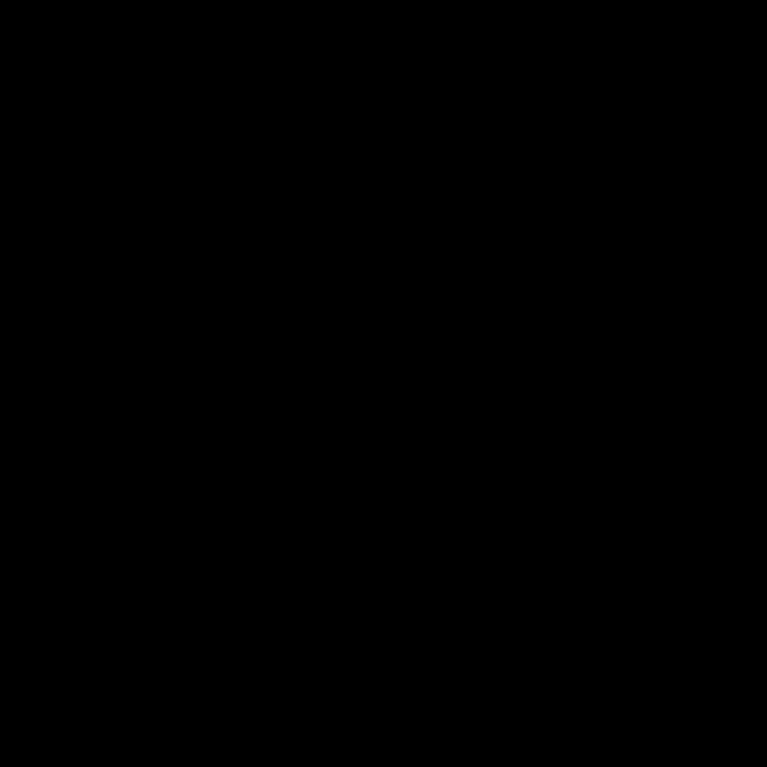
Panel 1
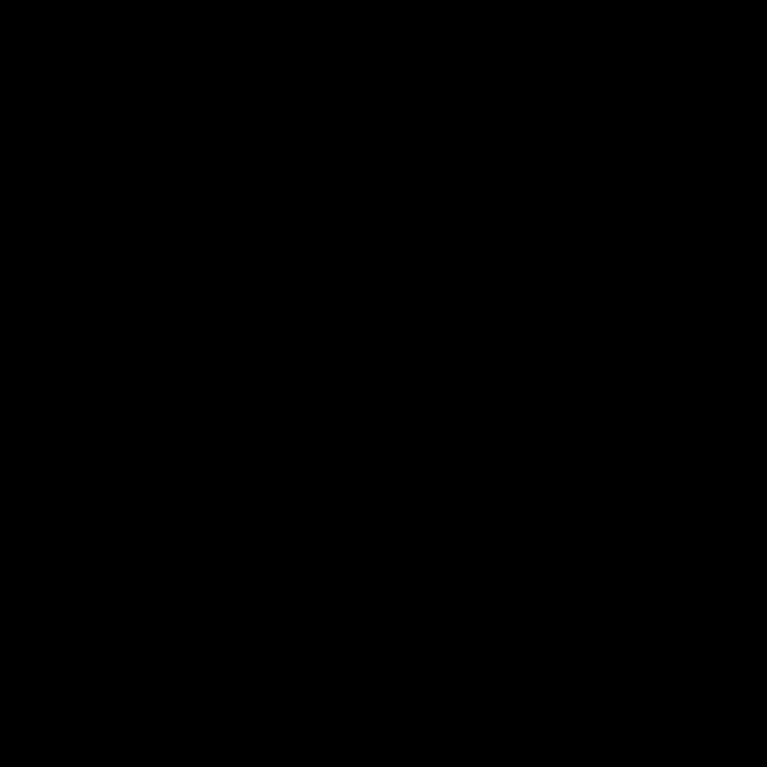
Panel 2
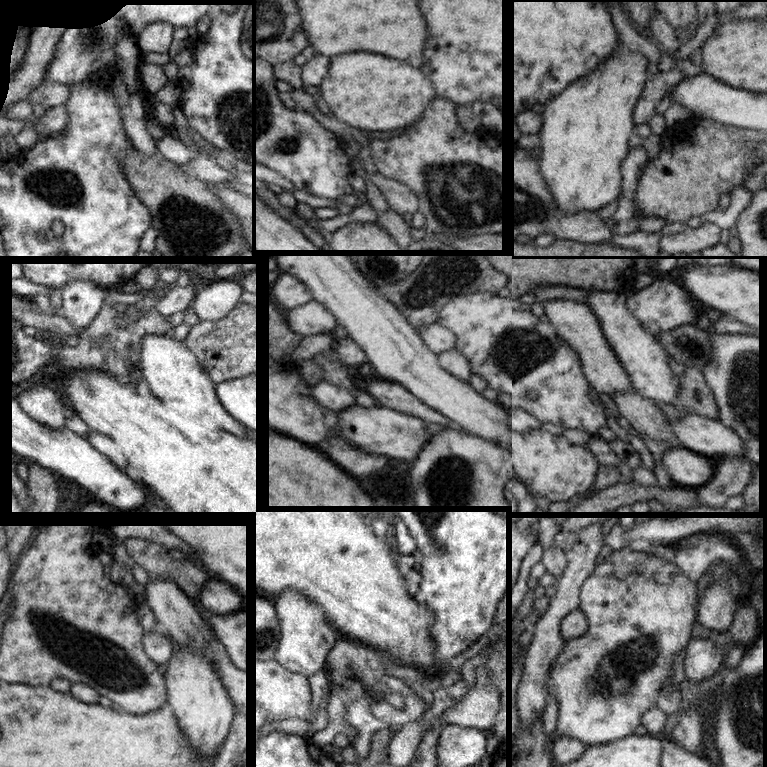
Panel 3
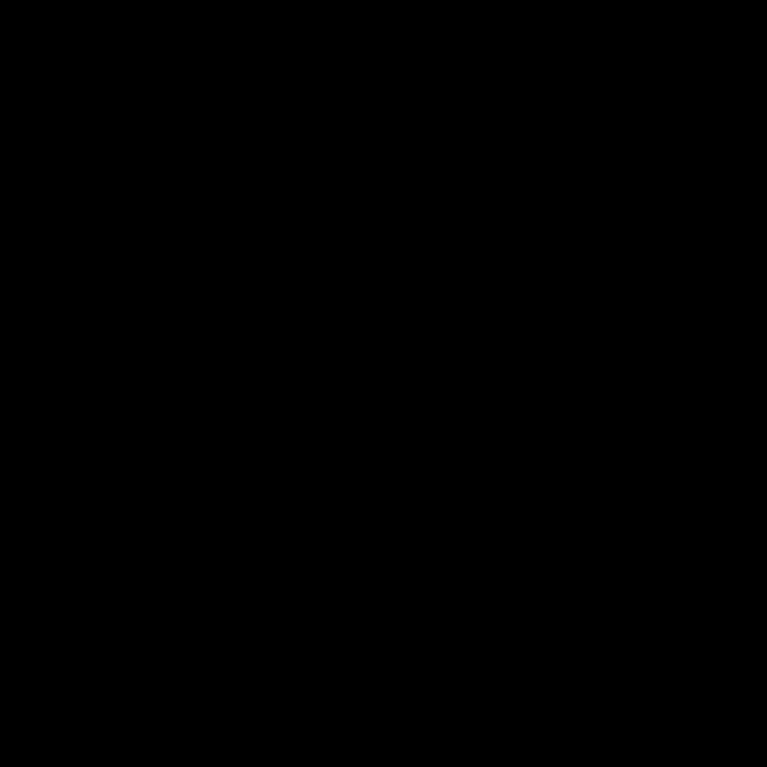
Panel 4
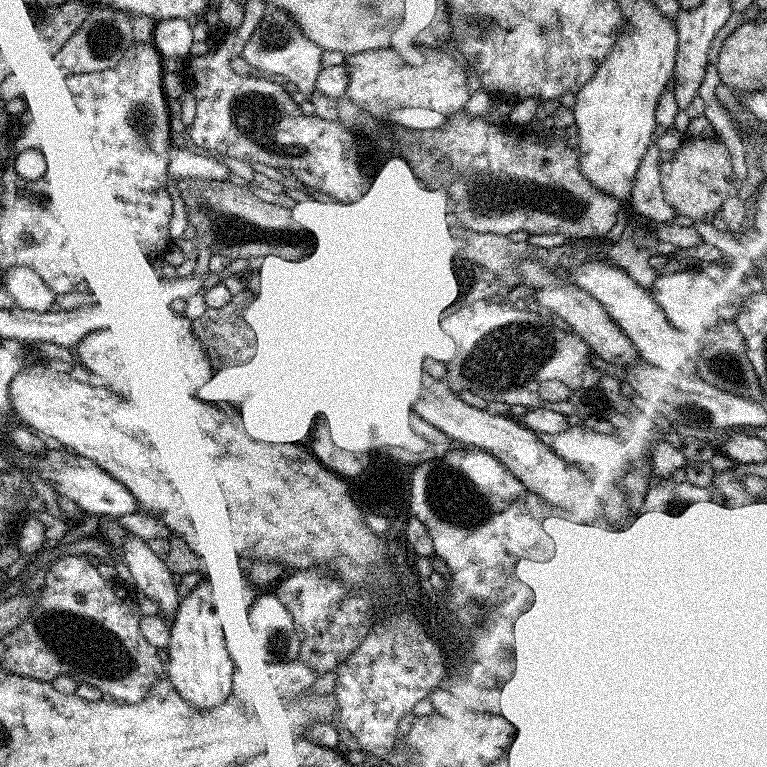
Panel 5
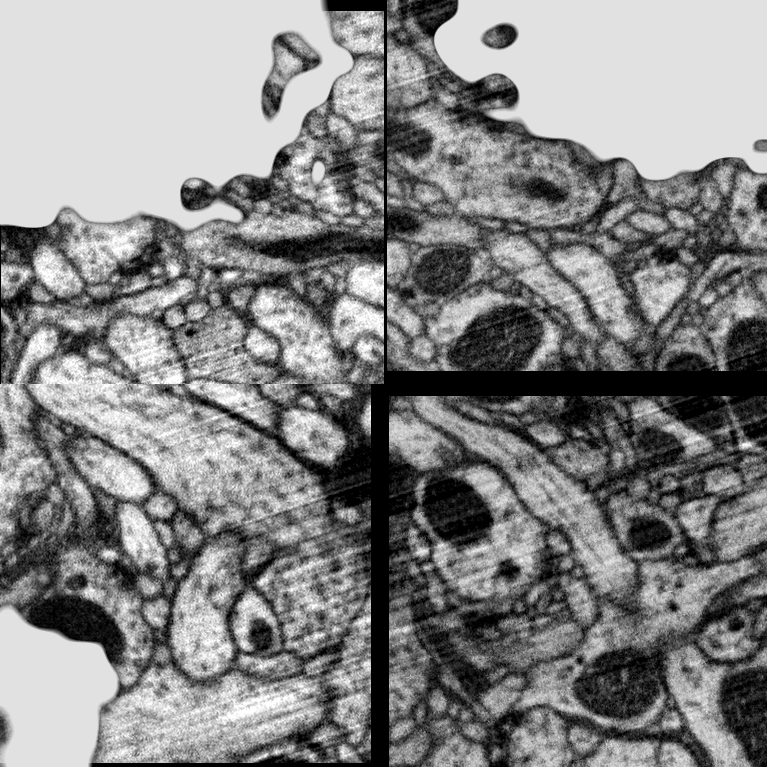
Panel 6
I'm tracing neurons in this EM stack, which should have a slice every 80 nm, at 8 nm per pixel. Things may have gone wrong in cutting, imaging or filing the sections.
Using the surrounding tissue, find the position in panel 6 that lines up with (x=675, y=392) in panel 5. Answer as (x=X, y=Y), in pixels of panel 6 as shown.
(x=646, y=425)

